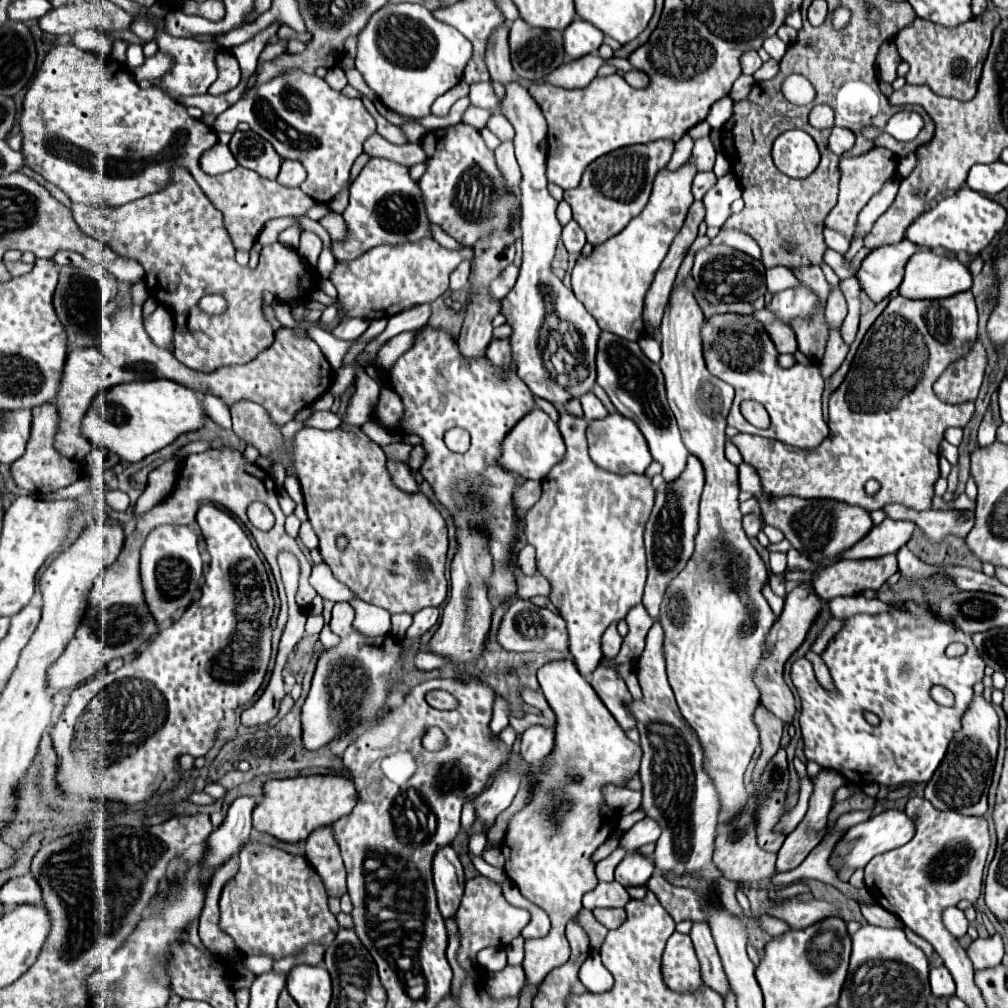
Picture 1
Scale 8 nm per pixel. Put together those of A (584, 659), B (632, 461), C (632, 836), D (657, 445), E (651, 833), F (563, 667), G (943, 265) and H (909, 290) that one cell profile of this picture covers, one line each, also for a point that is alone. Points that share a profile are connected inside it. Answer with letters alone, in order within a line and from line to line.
A
B
C E
D
F
G H

